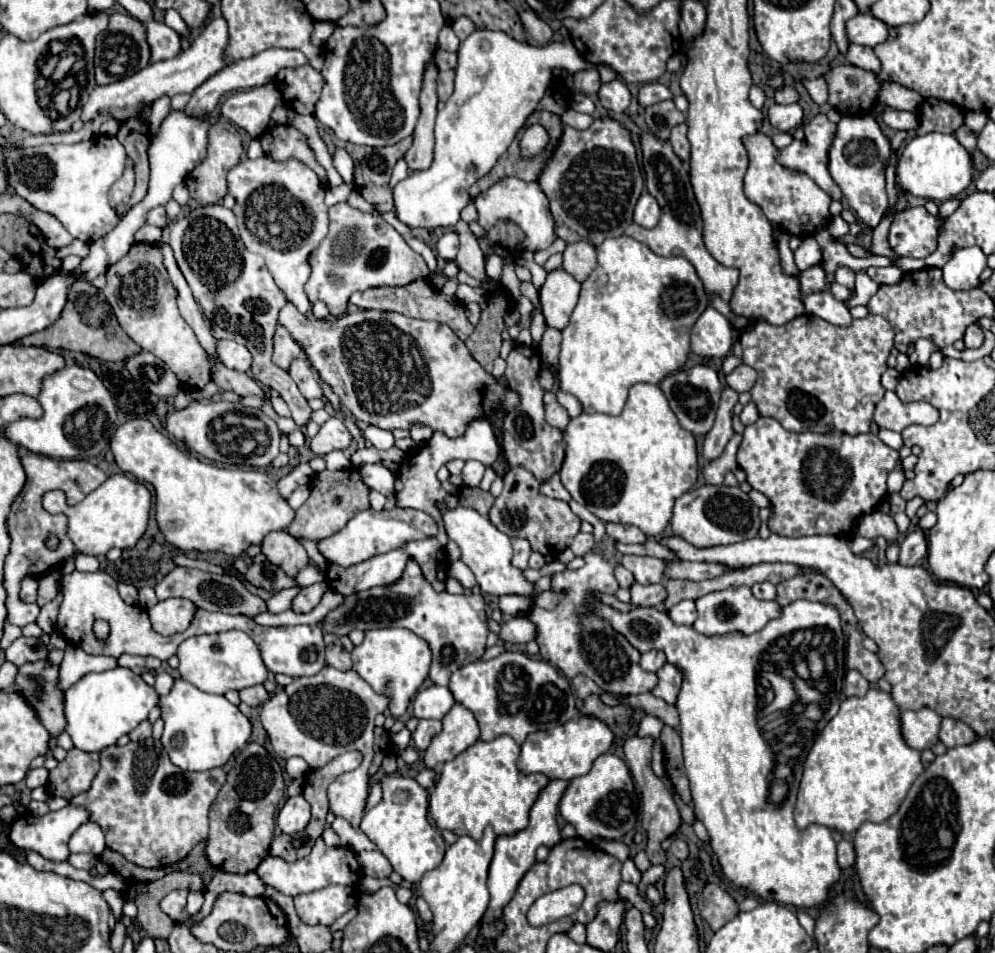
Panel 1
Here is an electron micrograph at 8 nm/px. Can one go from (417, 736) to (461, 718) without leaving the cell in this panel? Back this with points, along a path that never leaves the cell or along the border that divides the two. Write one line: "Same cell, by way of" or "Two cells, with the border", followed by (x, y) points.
Two cells, with the border (422, 753), (430, 746), (430, 743), (433, 741), (433, 738), (437, 737), (438, 733), (442, 732), (443, 725), (441, 720)

